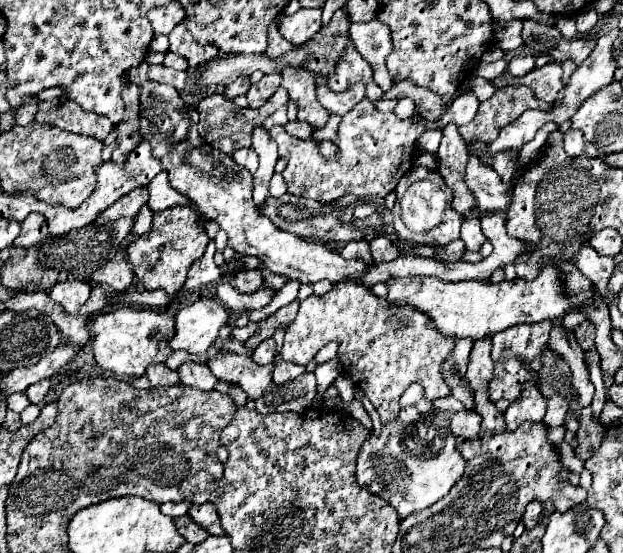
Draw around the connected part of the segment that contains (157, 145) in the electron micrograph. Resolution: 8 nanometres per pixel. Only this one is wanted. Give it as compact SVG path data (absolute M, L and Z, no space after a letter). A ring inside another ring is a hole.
M149 80L143 82L139 88L139 132L143 140L151 144L151 154L155 154L163 170L169 174L171 188L195 202L205 218L215 220L227 232L229 244L235 248L235 252L245 256L257 256L271 272L287 276L291 280L299 280L301 284L315 284L323 278L339 282L347 280L349 276L361 276L365 272L365 262L345 260L335 250L307 242L291 232L283 232L269 218L261 216L251 198L253 176L247 170L239 168L231 156L219 154L219 150L207 146L203 138L193 132L195 128L191 128L191 124L197 122L197 110L185 104L175 88ZM177 134L187 134L187 138L177 142ZM195 150L201 154L201 160L191 162L189 158Z

